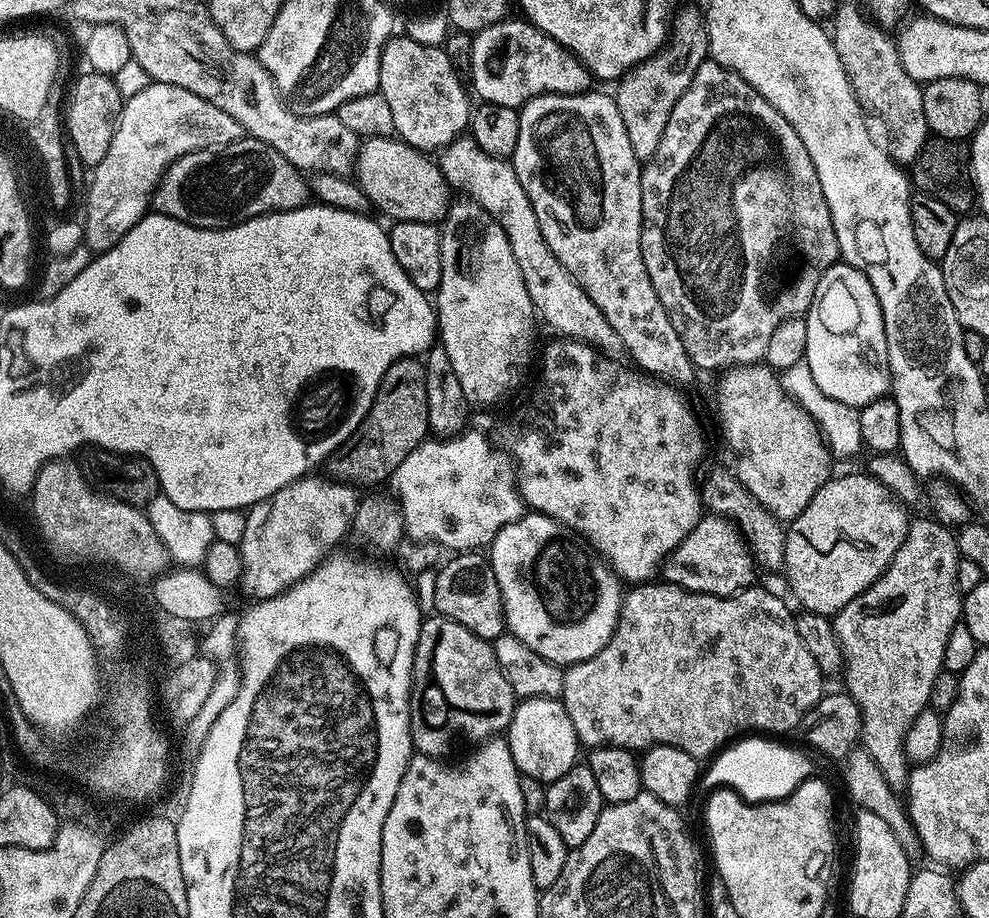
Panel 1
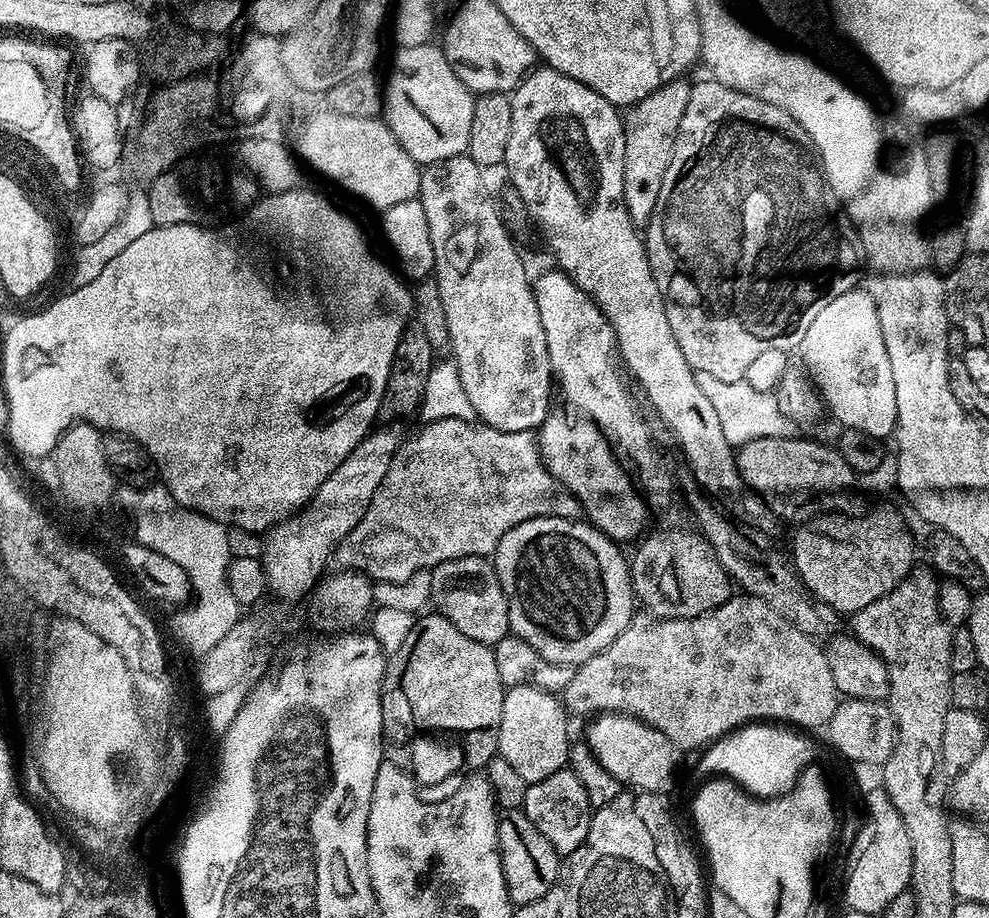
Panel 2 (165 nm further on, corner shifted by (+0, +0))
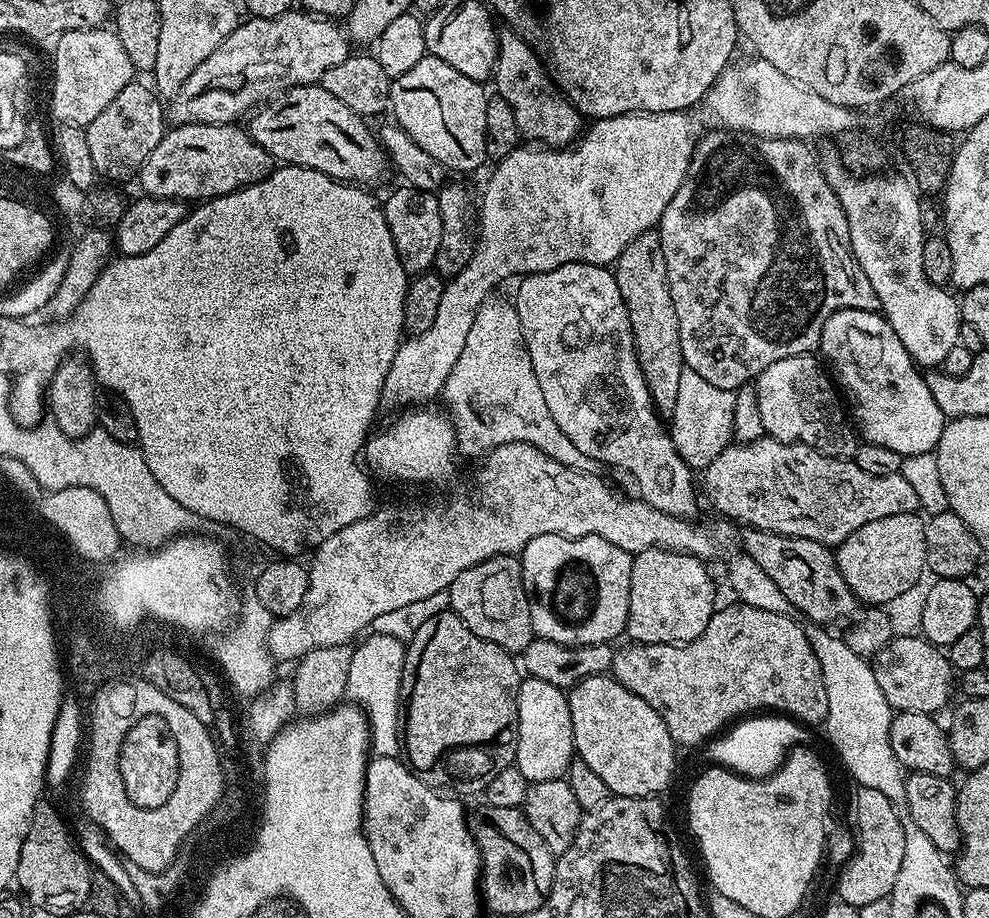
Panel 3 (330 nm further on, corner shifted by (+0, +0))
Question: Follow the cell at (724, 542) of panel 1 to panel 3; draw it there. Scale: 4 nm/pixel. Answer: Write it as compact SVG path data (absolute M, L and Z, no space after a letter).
M647 548L635 553L630 570L630 606L624 627L627 639L634 644L689 644L706 630L713 612L717 611L716 588L707 572L705 561L685 552L671 552L665 548Z

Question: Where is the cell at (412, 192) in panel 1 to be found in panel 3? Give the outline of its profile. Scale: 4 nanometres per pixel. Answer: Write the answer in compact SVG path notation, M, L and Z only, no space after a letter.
M320 83L300 84L296 88L285 88L275 98L269 99L263 106L257 107L251 113L250 121L252 120L252 128L250 134L254 138L254 142L258 142L258 146L262 146L262 150L266 150L271 154L273 161L283 162L285 165L296 164L299 168L313 168L322 174L326 174L331 180L343 180L351 182L357 186L372 186L368 184L376 184L383 178L387 172L390 172L390 161L378 139L375 131L371 132L367 128L365 117L359 116L354 110L350 110L350 106L345 106L343 102L338 102L338 98L334 98L334 94L330 94L330 90L323 88Z

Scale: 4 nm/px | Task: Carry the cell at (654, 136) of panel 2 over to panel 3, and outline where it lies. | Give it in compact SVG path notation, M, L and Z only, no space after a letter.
M659 231L638 234L638 238L622 250L614 271L618 290L622 290L622 302L626 302L642 378L646 378L657 413L671 414L678 402L678 378L682 378L685 366L678 334L678 314L674 314L674 298L670 298L670 282Z

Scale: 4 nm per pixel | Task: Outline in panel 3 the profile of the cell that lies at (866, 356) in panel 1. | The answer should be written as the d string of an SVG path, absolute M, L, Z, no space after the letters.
M843 308L830 314L822 326L818 352L830 368L832 363L831 371L834 376L836 371L835 379L846 400L848 395L851 415L860 419L859 435L867 443L887 446L901 458L935 449L942 438L946 413L937 393L935 396L924 381L925 373L879 311Z

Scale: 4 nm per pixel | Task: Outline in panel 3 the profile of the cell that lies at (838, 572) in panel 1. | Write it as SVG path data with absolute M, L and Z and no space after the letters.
M911 512L866 522L866 526L858 526L858 530L835 549L838 570L861 605L888 606L891 600L906 595L919 582L920 575L925 575L928 566L925 521L920 518Z

